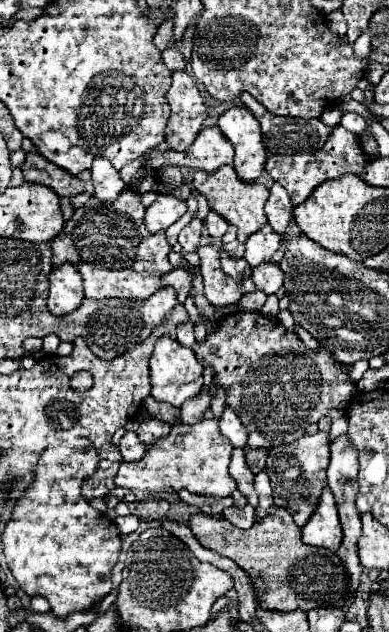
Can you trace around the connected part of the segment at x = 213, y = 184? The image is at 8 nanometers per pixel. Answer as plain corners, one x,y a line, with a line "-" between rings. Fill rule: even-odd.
225,165
225,167
221,167
215,173
195,171
193,179
191,179
191,185
193,185
195,191
205,195
209,207
215,213
219,213
223,219
227,219
231,225
237,227
237,239
241,243
245,243
245,239
249,235
253,235
255,231
259,231
267,223
263,207
267,203
269,191
263,185
259,185
259,183
241,183
241,179
237,179
237,173
233,171
231,165

